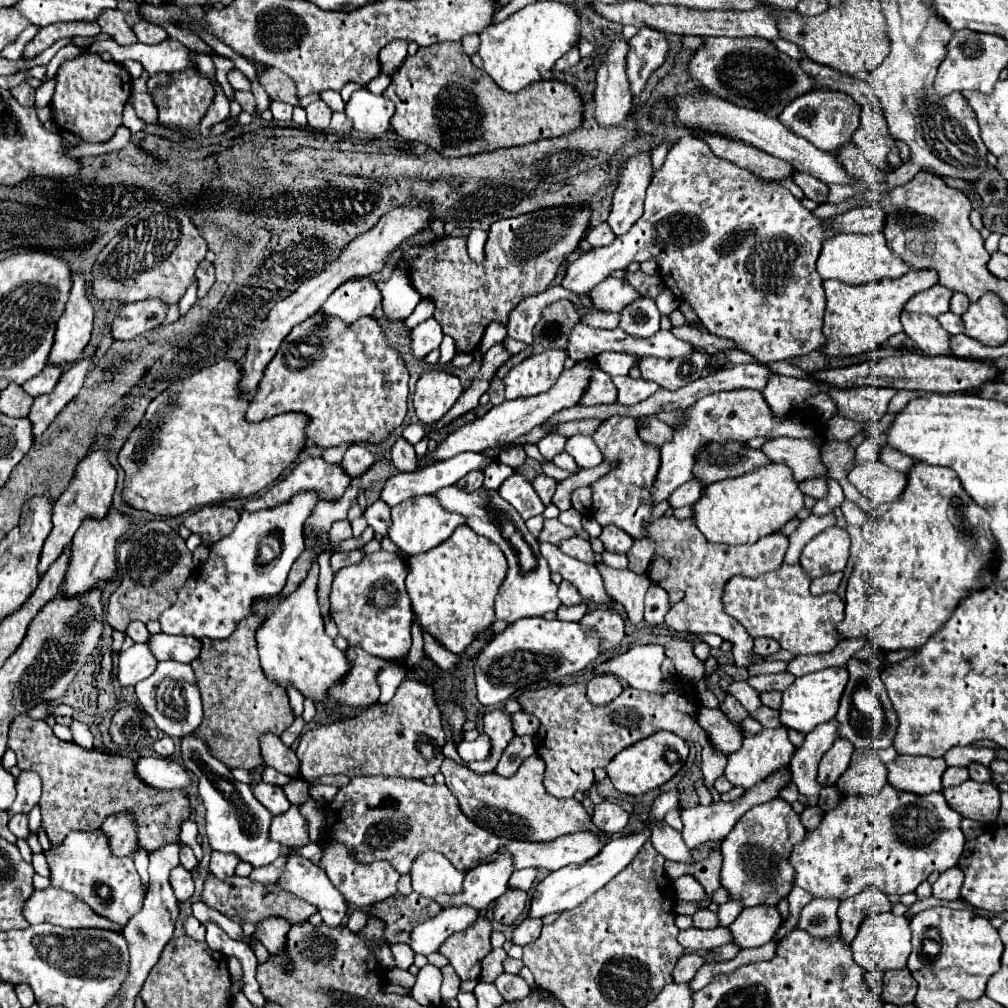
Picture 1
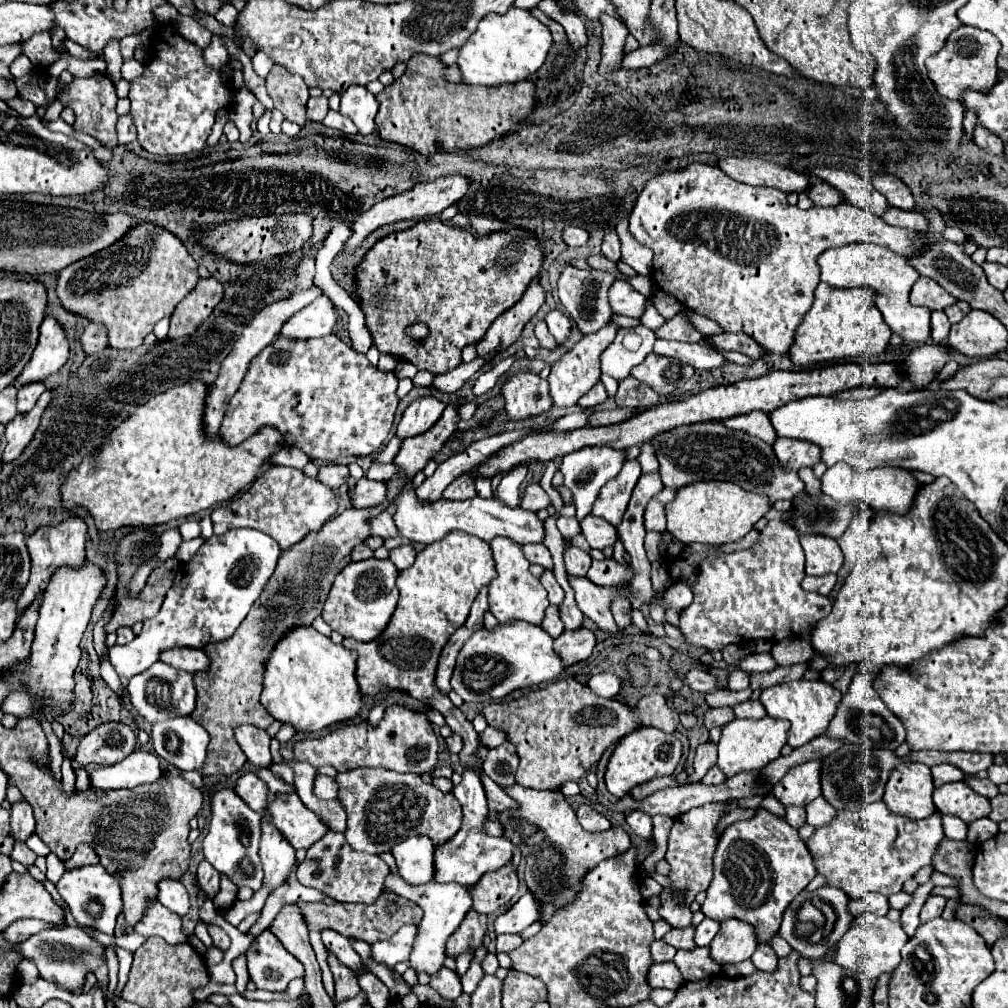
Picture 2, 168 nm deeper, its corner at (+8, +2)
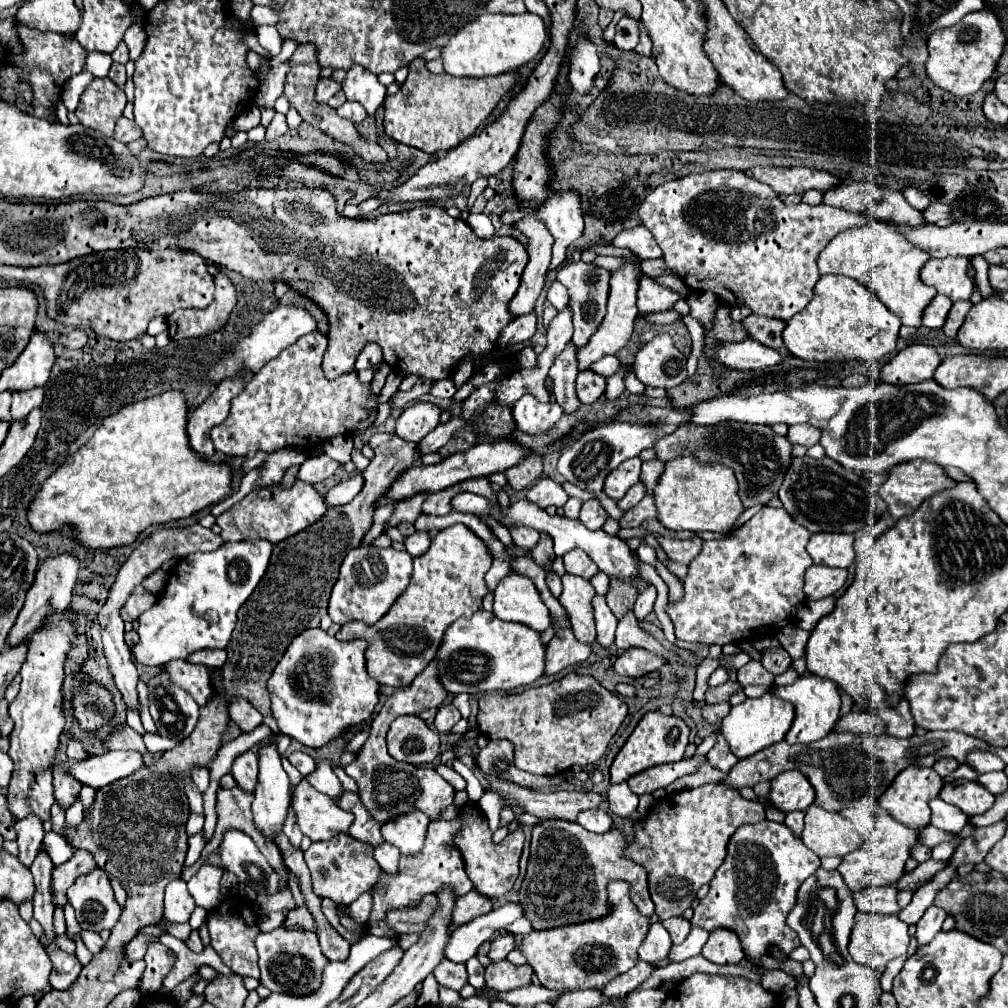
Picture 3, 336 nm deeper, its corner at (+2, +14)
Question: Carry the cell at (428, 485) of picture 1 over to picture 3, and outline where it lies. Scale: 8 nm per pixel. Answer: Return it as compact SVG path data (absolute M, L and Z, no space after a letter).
M358 474L358 476L352 476L340 484L336 484L334 488L330 488L326 494L324 494L324 502L328 506L344 506L348 504L362 488L364 484L364 478Z

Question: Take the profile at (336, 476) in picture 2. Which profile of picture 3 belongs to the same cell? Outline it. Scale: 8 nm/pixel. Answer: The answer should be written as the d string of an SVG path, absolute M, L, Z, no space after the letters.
M322 454L322 456L318 456L318 458L308 458L308 460L298 468L296 478L298 478L298 480L306 480L308 484L318 484L318 482L334 476L334 472L336 472L338 466L340 466L340 464L338 464L336 460L332 460L332 458L328 458L326 454Z

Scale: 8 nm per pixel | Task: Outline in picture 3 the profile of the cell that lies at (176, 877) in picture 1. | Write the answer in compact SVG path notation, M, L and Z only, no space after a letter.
M174 880L166 886L166 898L164 898L164 918L172 924L182 924L190 920L190 914L194 912L196 904L186 888L184 880Z

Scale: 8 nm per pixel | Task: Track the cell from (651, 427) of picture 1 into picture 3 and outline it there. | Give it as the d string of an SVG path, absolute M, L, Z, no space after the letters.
M658 458L642 464L640 482L644 482L644 486L646 486L646 494L652 494L652 490L654 490L654 486L658 484L658 478L660 478L662 472L664 472L664 462L658 460Z

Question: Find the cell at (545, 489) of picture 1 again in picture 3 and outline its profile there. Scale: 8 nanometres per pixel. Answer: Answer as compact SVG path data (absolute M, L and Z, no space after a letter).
M540 478L536 480L534 486L528 488L526 498L532 500L534 504L540 504L542 508L554 506L554 508L562 508L564 502L568 500L568 494L564 492L564 488L560 484L556 484L550 478Z

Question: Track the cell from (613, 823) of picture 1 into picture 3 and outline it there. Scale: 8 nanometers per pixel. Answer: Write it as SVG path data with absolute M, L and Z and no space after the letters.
M600 808L580 812L576 822L582 824L582 828L586 828L588 832L596 832L596 834L604 834L612 826L612 818L604 810L600 810Z

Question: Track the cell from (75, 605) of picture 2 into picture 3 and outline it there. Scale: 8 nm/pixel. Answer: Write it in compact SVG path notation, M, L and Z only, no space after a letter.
M54 614L42 628L36 632L28 646L28 658L20 670L22 682L16 700L10 704L10 716L14 720L14 730L10 732L8 756L14 762L12 780L8 784L8 810L16 820L24 816L38 816L42 822L50 820L50 808L54 804L52 796L52 764L56 760L58 738L64 730L64 712L62 712L62 682L64 682L64 660L74 640L72 614Z

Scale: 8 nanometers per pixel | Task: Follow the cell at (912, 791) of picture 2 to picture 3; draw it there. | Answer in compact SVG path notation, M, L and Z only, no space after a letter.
M910 766L904 772L900 772L900 776L896 776L896 780L890 784L890 788L880 796L878 806L884 808L894 820L900 820L900 824L904 824L908 828L922 830L930 824L930 806L928 806L928 802L942 790L942 786L944 786L944 780L940 776L936 776L934 768Z

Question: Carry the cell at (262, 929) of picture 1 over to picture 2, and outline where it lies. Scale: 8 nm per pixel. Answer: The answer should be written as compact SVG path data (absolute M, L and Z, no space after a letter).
M270 930L254 938L246 950L246 958L250 978L262 990L286 990L292 978L304 974L302 964L278 944L278 938Z

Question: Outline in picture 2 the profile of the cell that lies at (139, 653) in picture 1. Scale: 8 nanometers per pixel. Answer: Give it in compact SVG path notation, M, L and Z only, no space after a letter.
M234 528L222 536L208 538L194 558L182 564L182 571L176 574L160 612L154 618L144 620L142 632L130 644L116 644L108 650L118 676L130 680L148 670L166 648L204 648L210 642L230 638L264 592L270 574L274 574L280 552L282 550L272 536L260 534L252 528Z

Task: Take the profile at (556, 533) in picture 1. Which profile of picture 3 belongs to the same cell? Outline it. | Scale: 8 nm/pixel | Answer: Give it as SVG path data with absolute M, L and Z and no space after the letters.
M568 498L568 502L564 504L562 512L564 512L566 518L578 518L580 506L582 506L582 500L578 500L578 498Z

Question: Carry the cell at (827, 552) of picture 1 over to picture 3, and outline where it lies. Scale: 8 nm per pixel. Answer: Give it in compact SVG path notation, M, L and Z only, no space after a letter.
M816 533L808 542L808 554L814 564L848 568L854 562L854 534Z

